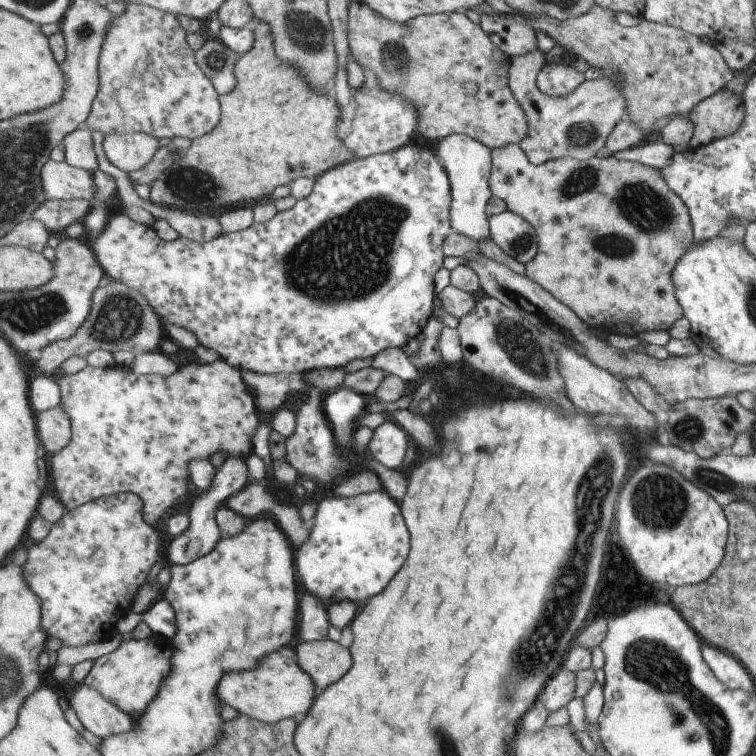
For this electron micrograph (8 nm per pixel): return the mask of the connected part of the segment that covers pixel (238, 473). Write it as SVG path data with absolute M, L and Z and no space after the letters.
M229 457L216 469L216 476L210 490L205 492L198 491L197 494L192 495L192 504L188 513L190 527L182 535L173 538L168 544L167 556L170 566L191 564L211 554L217 548L217 545L222 540L222 532L216 521L217 509L227 503L227 500L232 496L241 492L251 481L247 473L247 464L243 459Z

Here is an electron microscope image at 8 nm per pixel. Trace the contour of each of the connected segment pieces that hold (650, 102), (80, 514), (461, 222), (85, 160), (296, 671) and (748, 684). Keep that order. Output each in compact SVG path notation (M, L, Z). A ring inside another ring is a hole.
M487 2L475 7L475 12L483 15L493 15L496 18L521 22L533 28L533 30L544 32L550 36L558 46L561 46L565 53L583 66L593 66L600 71L600 77L616 79L619 87L623 87L622 93L627 103L627 118L644 132L648 134L662 134L664 124L671 122L673 117L687 115L692 108L704 100L704 97L711 97L735 76L735 72L728 66L728 63L721 58L719 49L711 42L703 42L695 35L691 35L661 23L654 23L643 19L634 27L622 26L615 20L615 11L601 6L599 3L579 18L557 20L545 14L499 12Z
M121 493L93 501L87 505L77 507L73 510L68 510L59 522L53 524L49 536L41 542L35 542L29 550L29 558L24 562L22 569L24 572L25 580L31 587L31 590L39 596L42 602L42 626L44 631L50 636L57 636L64 646L87 646L87 644L95 644L95 642L103 642L113 638L115 631L118 629L120 620L128 613L133 611L134 601L136 594L143 586L143 582L147 580L149 572L153 570L153 566L159 562L161 558L161 538L162 529L151 526L144 518L144 500L133 493Z
M465 133L449 135L438 142L436 154L448 170L452 182L452 228L475 239L478 244L492 238L487 205L493 194L490 187L492 175L492 149Z
M86 127L79 128L65 138L65 144L66 160L69 164L91 172L99 168L99 162L91 144L91 130Z
M291 652L268 655L259 669L229 673L220 684L220 699L240 714L277 724L287 718L307 714L315 702L315 681Z
M701 642L701 652L704 661L711 668L711 673L717 680L724 683L729 689L741 689L753 697L755 686L750 675L745 672L744 667L737 662L737 659L705 642Z

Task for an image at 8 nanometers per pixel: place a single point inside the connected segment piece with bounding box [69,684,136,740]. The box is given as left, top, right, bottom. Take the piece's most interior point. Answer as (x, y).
(105, 719)

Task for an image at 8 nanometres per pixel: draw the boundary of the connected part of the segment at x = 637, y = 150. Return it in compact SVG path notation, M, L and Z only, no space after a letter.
M665 141L645 143L614 155L621 160L632 160L642 165L664 169L673 162L673 147Z

